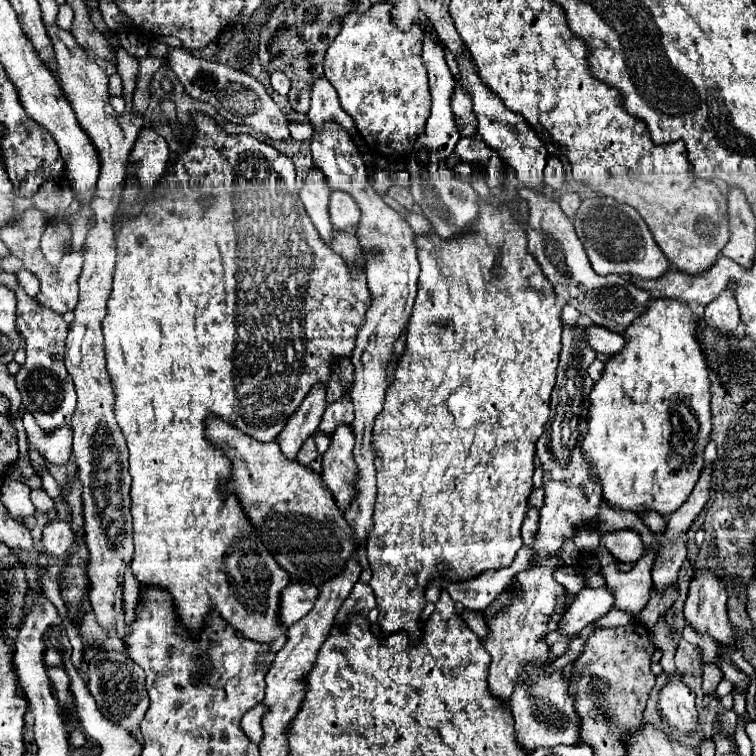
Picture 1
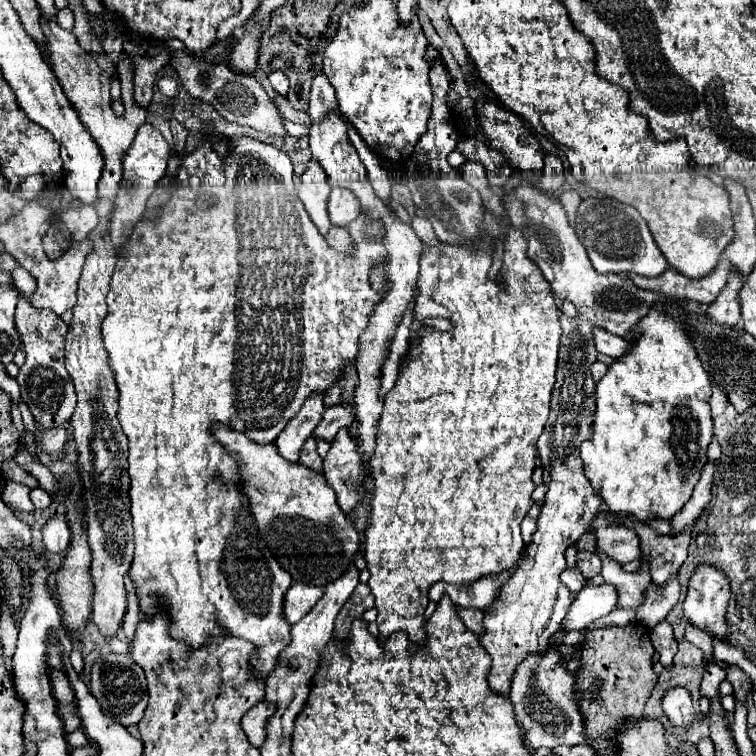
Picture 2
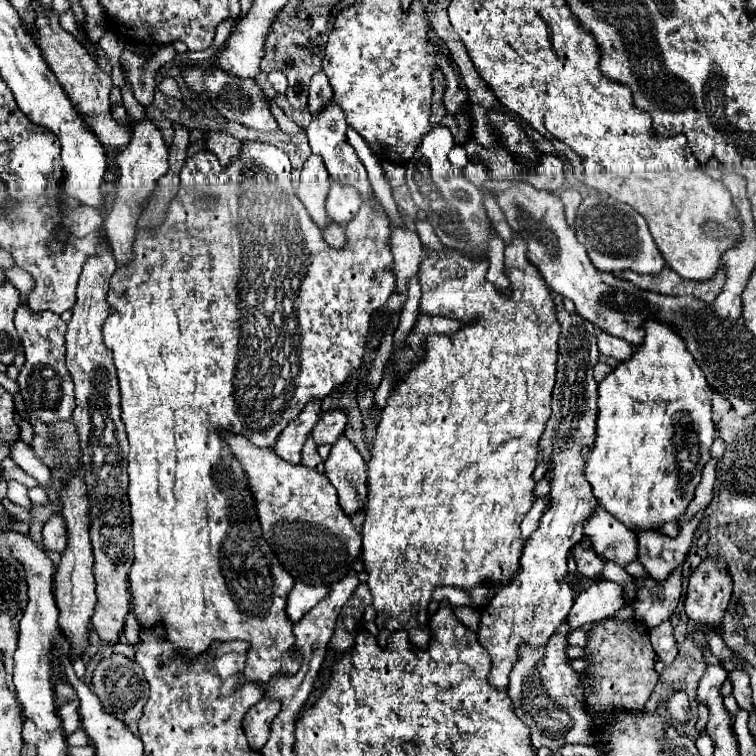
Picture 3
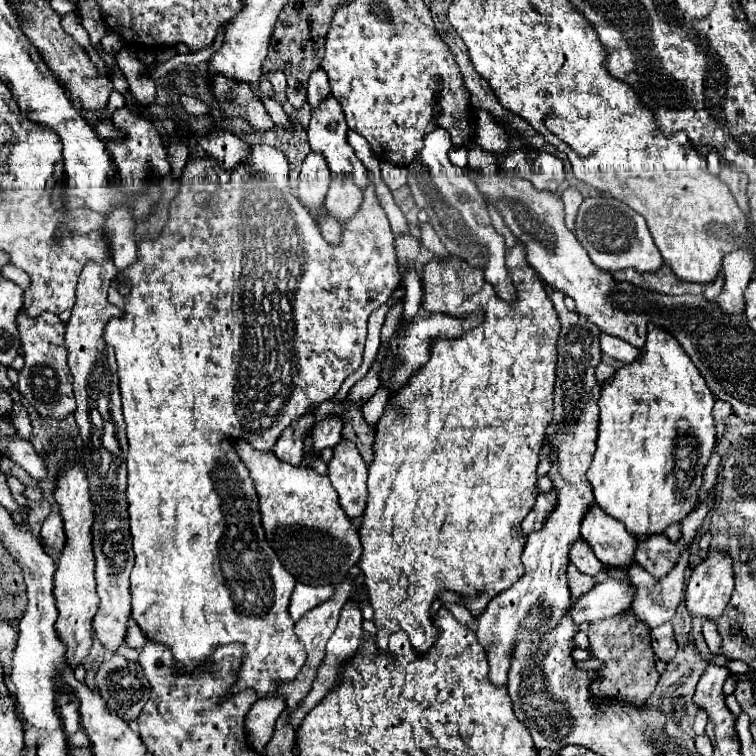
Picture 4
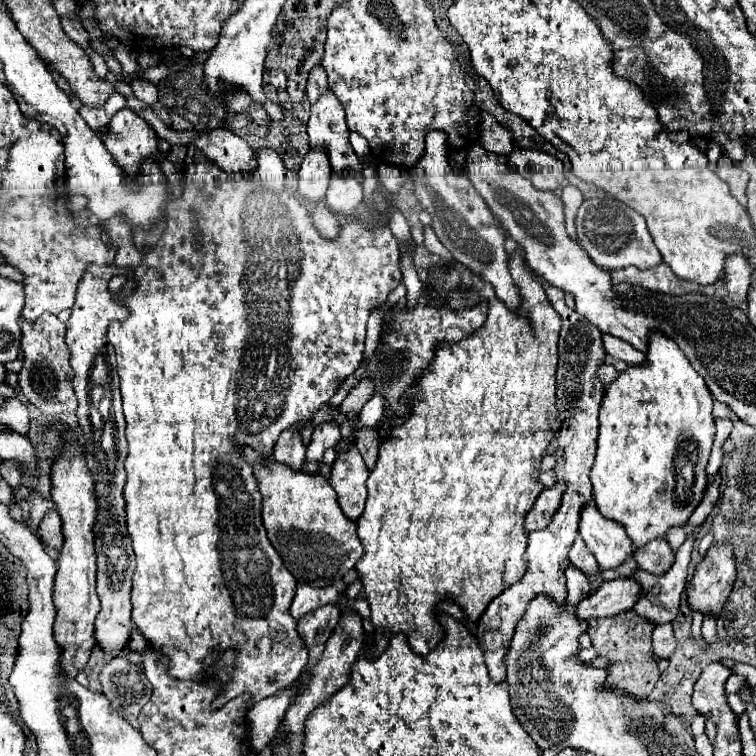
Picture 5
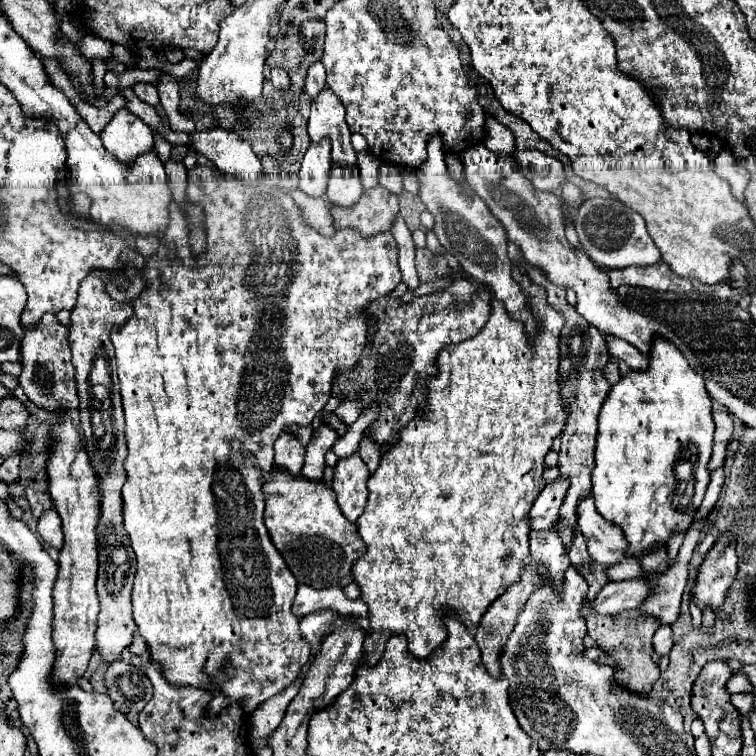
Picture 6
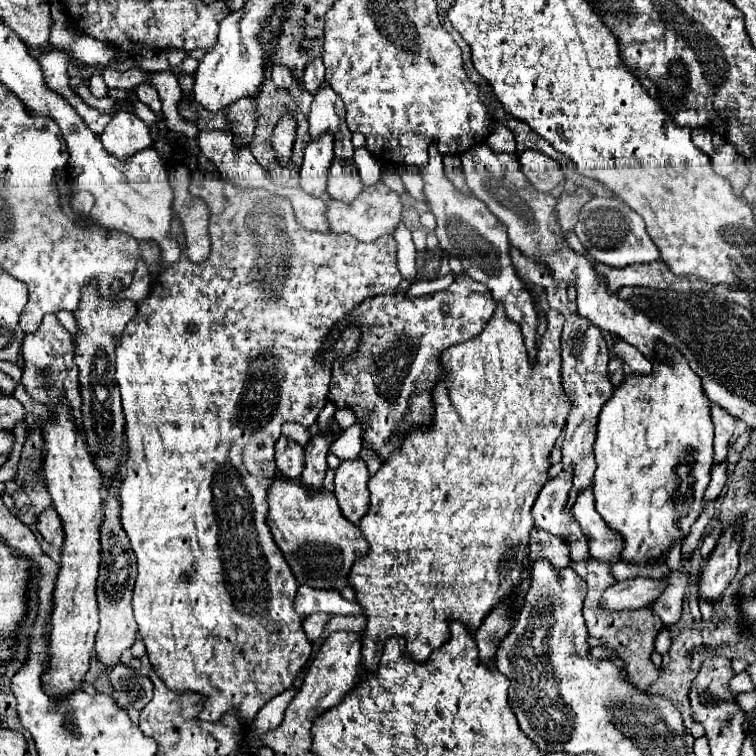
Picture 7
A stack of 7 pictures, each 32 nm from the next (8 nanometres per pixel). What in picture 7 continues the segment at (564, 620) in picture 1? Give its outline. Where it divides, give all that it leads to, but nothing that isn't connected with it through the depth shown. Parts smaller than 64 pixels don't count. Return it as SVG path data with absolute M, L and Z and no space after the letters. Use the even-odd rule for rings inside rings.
M632 578L616 582L602 592L600 608L606 612L620 612L626 608L642 608L656 600L664 588L662 580L654 578Z

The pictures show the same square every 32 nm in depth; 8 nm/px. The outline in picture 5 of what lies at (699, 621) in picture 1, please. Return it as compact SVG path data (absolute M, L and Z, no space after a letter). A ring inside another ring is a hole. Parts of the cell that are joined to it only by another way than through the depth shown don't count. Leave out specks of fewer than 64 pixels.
M728 544L710 546L688 584L688 606L694 612L718 616L734 588L736 566Z

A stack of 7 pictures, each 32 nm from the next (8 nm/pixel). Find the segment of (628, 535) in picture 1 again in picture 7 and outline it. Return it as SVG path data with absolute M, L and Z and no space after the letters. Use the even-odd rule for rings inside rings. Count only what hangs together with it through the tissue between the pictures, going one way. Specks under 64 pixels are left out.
M592 490L580 492L580 500L576 500L574 508L574 518L578 520L590 548L590 556L598 562L614 564L622 560L622 550L624 550L624 540L618 536L616 530L608 528L604 520L600 520L600 514L594 508L592 500Z

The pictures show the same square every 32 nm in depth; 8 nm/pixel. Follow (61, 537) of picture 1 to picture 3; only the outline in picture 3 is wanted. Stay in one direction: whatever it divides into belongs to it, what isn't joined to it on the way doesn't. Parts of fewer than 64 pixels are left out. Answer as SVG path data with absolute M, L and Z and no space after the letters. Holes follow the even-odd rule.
M54 514L42 530L44 536L44 546L50 552L64 552L64 548L68 546L68 530L66 530L66 522L62 520L62 516Z

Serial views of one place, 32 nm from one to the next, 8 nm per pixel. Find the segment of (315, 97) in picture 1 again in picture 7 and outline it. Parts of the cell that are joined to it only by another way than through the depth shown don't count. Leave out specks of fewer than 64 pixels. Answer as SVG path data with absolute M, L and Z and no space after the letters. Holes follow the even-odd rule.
M316 58L312 64L308 64L306 72L304 72L304 88L314 96L322 82L324 82L324 64L322 64L322 58Z

